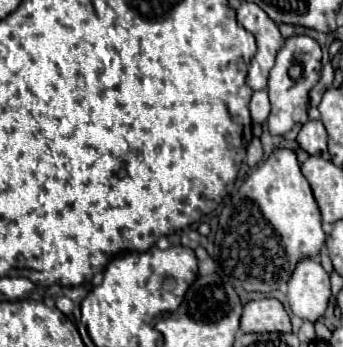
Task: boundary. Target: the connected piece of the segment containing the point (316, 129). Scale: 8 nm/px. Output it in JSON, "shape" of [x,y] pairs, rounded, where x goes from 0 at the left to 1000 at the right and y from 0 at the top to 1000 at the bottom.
{"shape":[[[895,349],[878,366],[866,406],[872,406],[878,429],[889,429],[901,447],[953,441],[953,378],[936,349]]]}

